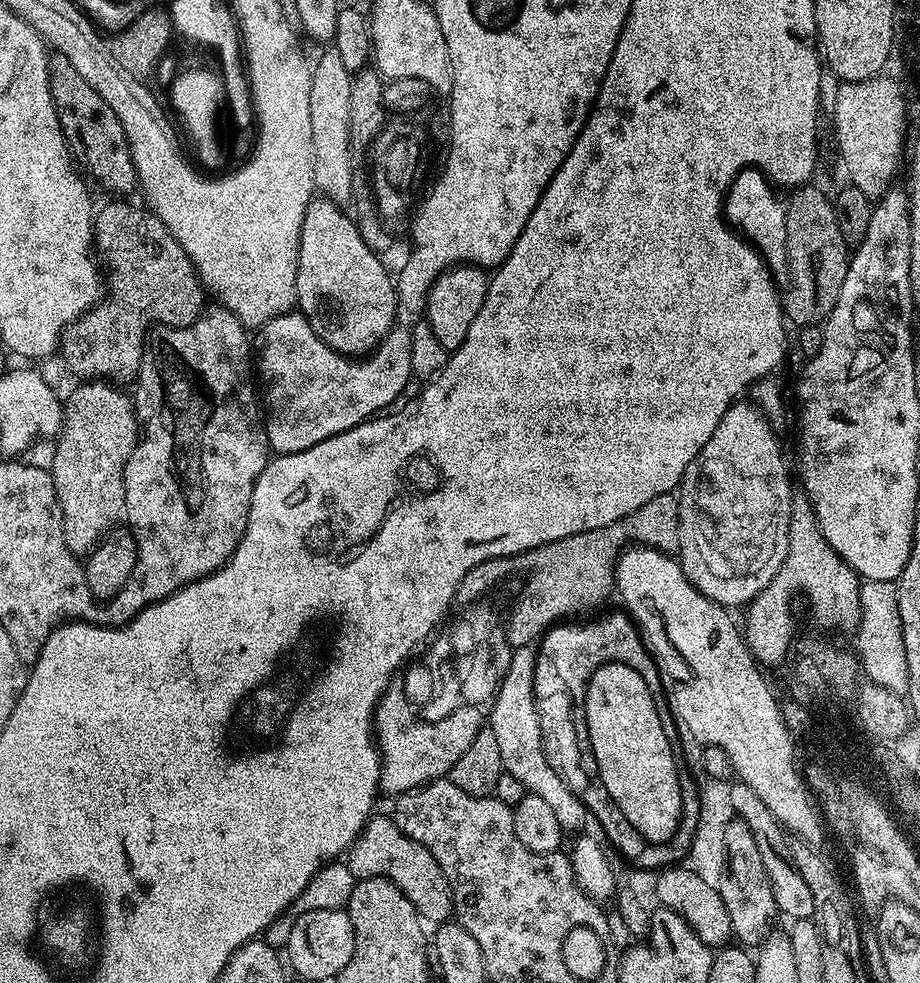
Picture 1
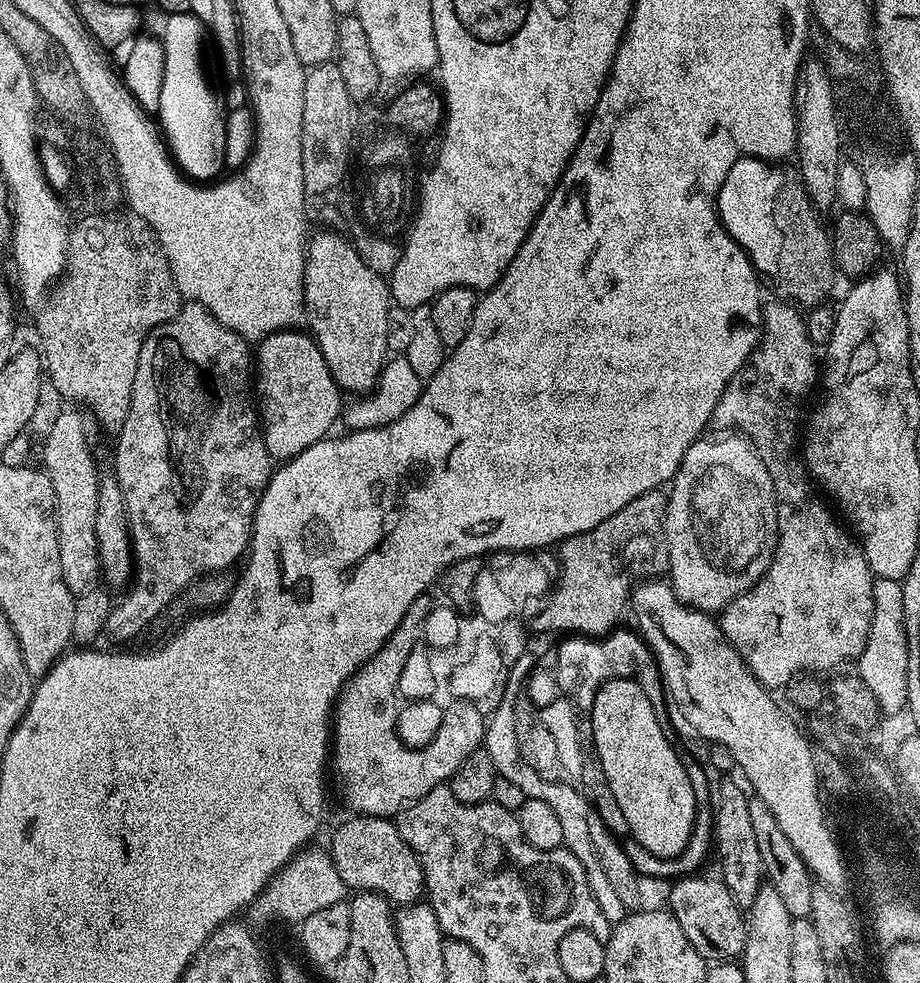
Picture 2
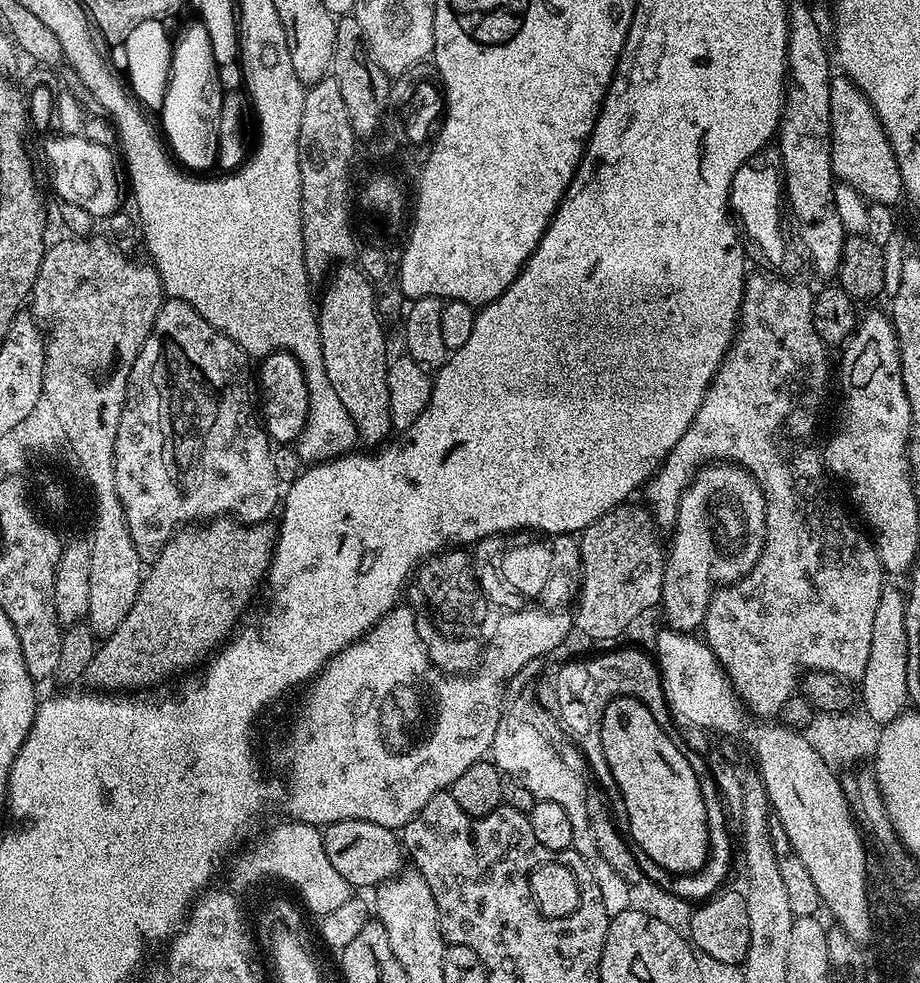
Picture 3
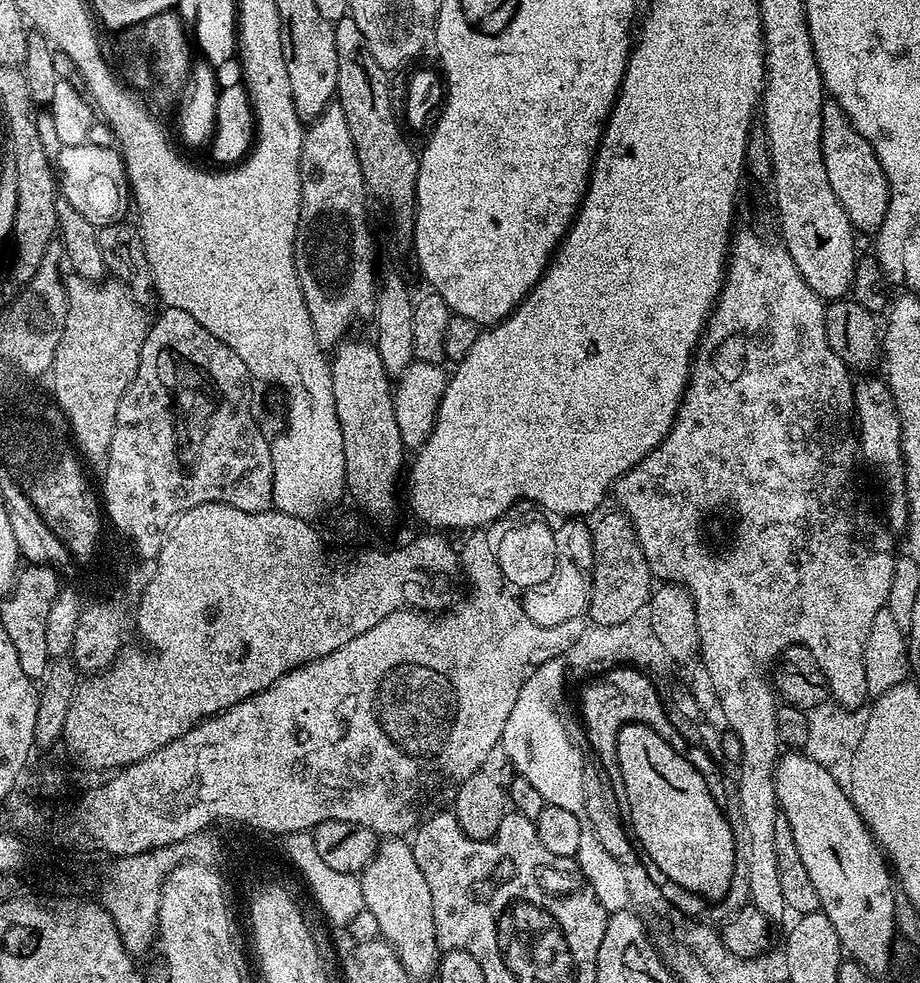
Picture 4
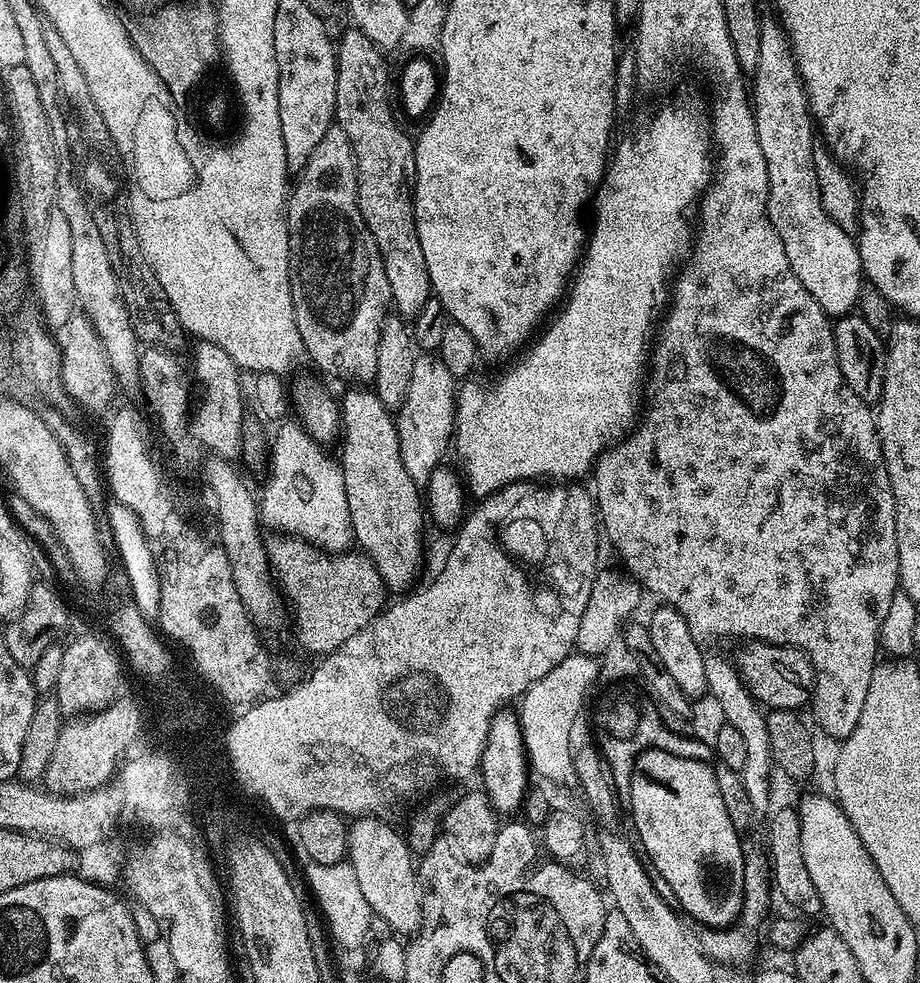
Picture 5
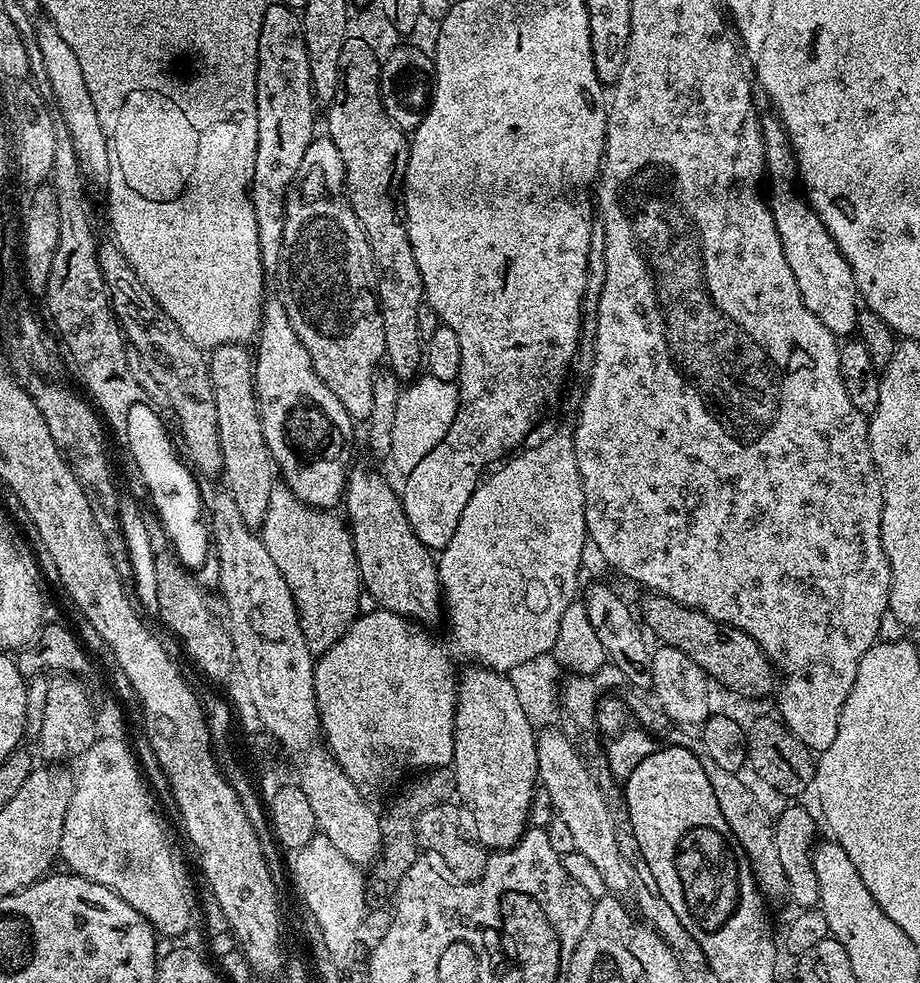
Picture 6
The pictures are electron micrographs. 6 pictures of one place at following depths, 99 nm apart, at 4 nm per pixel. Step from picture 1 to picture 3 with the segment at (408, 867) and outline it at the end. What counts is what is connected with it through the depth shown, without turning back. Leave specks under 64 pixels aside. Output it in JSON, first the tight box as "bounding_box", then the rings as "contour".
{"bounding_box":[323,820,406,890],"contour":[[[343,820],[327,825],[323,834],[326,858],[330,858],[334,870],[338,870],[338,874],[342,874],[342,878],[346,878],[346,882],[351,884],[353,889],[372,890],[388,880],[395,880],[400,875],[406,856],[393,829],[378,826],[374,822]]]}

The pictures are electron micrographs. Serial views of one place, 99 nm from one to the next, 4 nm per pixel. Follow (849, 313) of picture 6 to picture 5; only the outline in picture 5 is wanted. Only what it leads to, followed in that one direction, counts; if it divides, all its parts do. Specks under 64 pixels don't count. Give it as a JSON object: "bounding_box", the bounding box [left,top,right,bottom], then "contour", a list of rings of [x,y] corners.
{"bounding_box":[750,14,864,318],"contour":[[[767,14],[760,17],[761,41],[759,43],[759,59],[758,68],[755,73],[750,76],[750,99],[754,109],[754,122],[758,130],[758,143],[762,145],[762,155],[766,157],[766,174],[768,175],[768,217],[774,226],[774,230],[782,238],[782,246],[786,250],[786,258],[790,258],[790,266],[794,270],[794,274],[798,274],[798,282],[802,282],[802,286],[806,286],[806,290],[810,290],[810,294],[814,298],[814,302],[818,302],[818,306],[822,306],[822,310],[830,318],[839,318],[847,316],[859,305],[860,290],[862,287],[862,277],[864,276],[864,268],[860,265],[860,250],[854,236],[841,229],[834,222],[833,218],[826,214],[823,209],[823,202],[819,194],[818,180],[814,174],[813,151],[814,144],[817,140],[818,132],[814,127],[812,119],[812,110],[808,107],[808,95],[804,89],[804,83],[800,77],[800,71],[796,69],[796,59],[792,53],[792,46],[788,42],[788,37],[777,17]]]}

